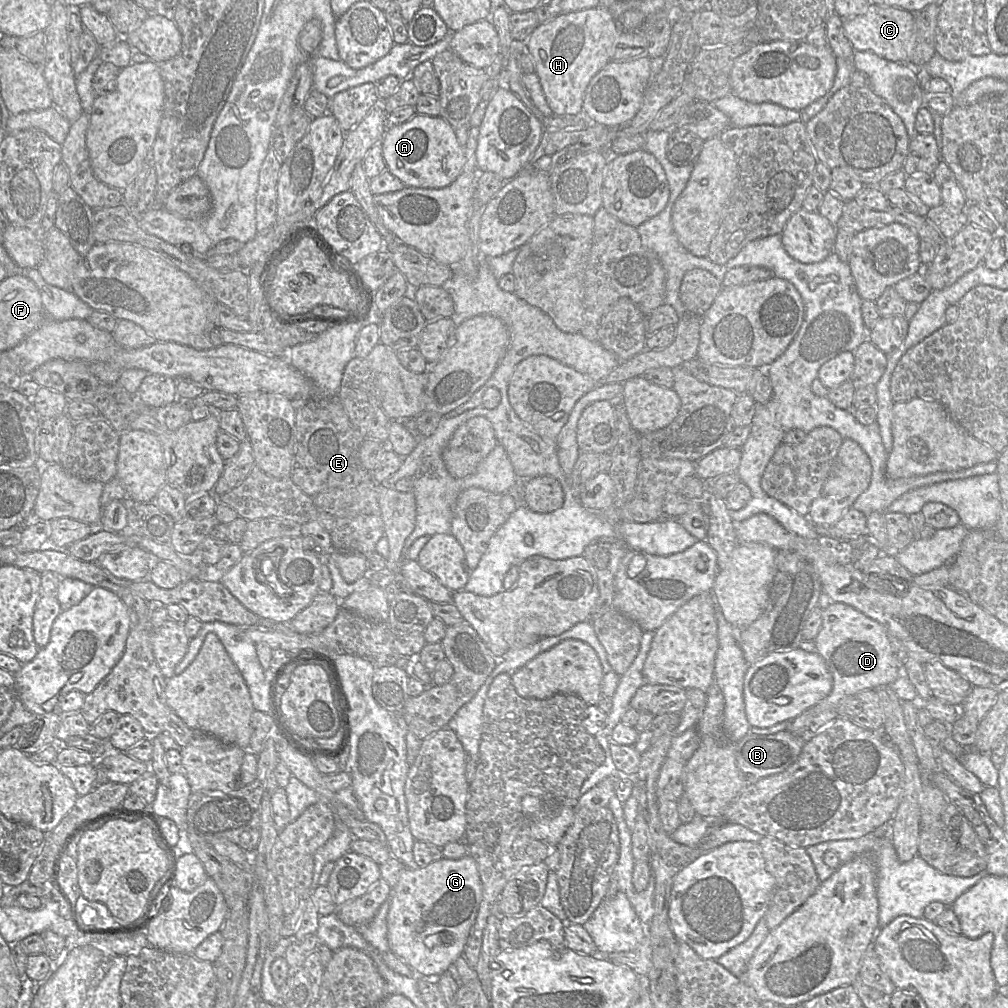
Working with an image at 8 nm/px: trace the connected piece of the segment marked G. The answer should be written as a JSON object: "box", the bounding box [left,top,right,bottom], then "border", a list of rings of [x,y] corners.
{"box":[379,854,482,978],"border":[[[469,854],[459,859],[442,857],[424,867],[410,869],[399,859],[391,856],[379,865],[379,869],[381,877],[392,888],[387,916],[387,938],[390,950],[412,967],[418,977],[437,978],[449,971],[453,968],[455,960],[463,956],[482,899],[482,885],[473,857]]]}

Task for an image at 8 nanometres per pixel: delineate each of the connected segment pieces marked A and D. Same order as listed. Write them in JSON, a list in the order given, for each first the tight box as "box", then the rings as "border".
[{"box":[381,114,465,187],"border":[[[416,114],[405,123],[388,127],[381,145],[388,171],[409,187],[447,187],[460,175],[465,164],[464,148],[455,129],[441,116]]]},{"box":[788,602,903,736],"border":[[[830,602],[823,611],[821,628],[813,640],[817,653],[824,659],[833,677],[833,687],[828,696],[791,720],[788,729],[797,736],[807,736],[812,718],[819,713],[836,709],[839,702],[866,689],[890,685],[903,673],[903,664],[893,654],[891,638],[885,627],[853,606]]]}]

